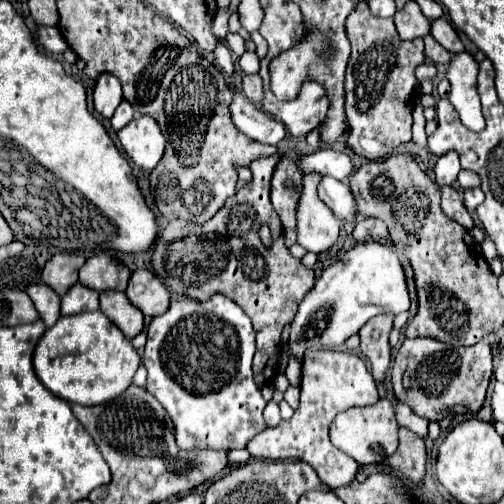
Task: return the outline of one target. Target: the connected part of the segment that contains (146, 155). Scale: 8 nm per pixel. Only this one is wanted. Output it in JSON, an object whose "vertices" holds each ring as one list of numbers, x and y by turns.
{"vertices":[[152,116,134,118,118,132,118,138,132,162,144,170,154,170,164,154,166,140]]}

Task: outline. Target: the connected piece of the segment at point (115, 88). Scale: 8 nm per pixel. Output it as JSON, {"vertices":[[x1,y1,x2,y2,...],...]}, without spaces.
{"vertices":[[102,74,94,86,94,110,104,118,110,118,122,102,122,86,116,76]]}

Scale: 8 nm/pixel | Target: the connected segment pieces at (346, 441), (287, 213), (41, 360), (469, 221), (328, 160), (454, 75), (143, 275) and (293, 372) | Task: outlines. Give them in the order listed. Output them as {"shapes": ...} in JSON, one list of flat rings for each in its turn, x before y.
{"shapes":[[[380,398,378,404,364,408,356,406,340,412,332,422,330,438,336,448,352,456,358,464,380,464,398,448,398,422,394,418,392,402,388,398]],[[280,158,272,176,272,204,286,230,296,228,296,204,300,200,302,174,292,158]],[[100,310,62,316,48,328,34,350,34,370,40,382,58,398,70,404,96,406,118,398,140,366,130,340]],[[452,186,442,188,442,210,444,210,444,214,448,214,448,218,456,220,460,226,464,226,466,230,472,230,474,218,464,208,464,202,456,188,452,188]],[[320,148,312,154,306,154,298,160,298,166,302,172,318,172,318,174,330,174,336,180,344,180,352,172,352,160,344,152,336,152,330,148]],[[466,50,460,54,454,54,446,78,452,86,450,90,450,102,454,104,456,112,460,114,460,120,470,130,482,130,484,128,484,116,480,110,480,98,476,92,476,76,478,76,478,62,472,54]],[[136,270,126,288,128,300,138,306,144,316,158,316,168,310,170,294,150,270]],[[289,356,289,363,285,369,285,375,287,376,291,385,299,385,302,375,301,361,294,356]]]}

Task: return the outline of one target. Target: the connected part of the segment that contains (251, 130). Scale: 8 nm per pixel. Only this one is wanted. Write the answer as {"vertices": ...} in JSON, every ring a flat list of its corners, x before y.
{"vertices":[[230,84,230,90,234,92,234,100,230,104,230,116,236,128,246,136,250,136,252,140,276,146,286,134,284,124,274,120,270,114,262,112,254,102,250,102,246,96,234,90,232,84]]}

